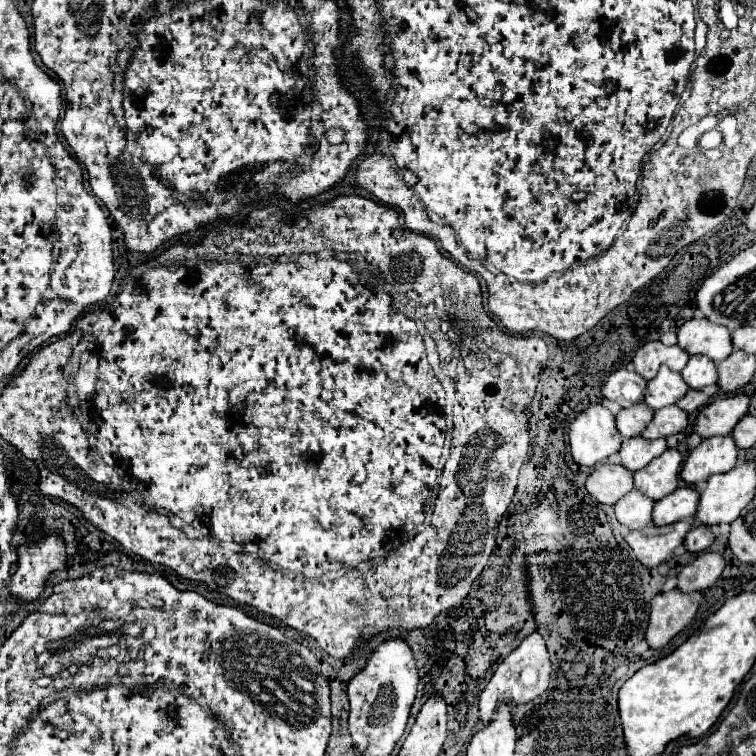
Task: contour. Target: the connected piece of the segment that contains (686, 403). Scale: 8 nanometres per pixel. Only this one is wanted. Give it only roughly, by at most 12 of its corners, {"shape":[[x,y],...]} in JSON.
{"shape":[[689,390],[677,406],[687,414],[703,408],[709,394],[703,390]]}

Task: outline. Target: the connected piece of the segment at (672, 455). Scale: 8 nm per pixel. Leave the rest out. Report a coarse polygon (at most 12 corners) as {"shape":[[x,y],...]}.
{"shape":[[667,450],[633,472],[635,488],[661,500],[679,486],[681,454]]}

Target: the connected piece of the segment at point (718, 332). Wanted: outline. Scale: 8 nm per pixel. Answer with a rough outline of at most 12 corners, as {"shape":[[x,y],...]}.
{"shape":[[707,318],[677,332],[677,346],[713,362],[733,352],[731,334]]}

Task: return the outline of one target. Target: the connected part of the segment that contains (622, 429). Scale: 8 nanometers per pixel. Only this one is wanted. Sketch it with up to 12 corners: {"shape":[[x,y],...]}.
{"shape":[[647,404],[625,408],[617,414],[617,430],[633,438],[651,422]]}

